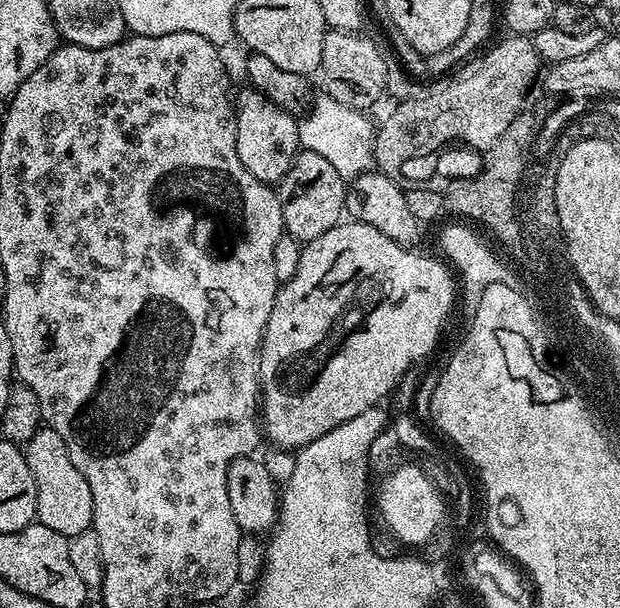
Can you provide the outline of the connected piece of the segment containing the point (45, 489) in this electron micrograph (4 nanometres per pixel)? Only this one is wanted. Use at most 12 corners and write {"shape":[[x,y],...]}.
{"shape":[[59,432],[24,443],[36,521],[64,538],[93,525],[91,484]]}

